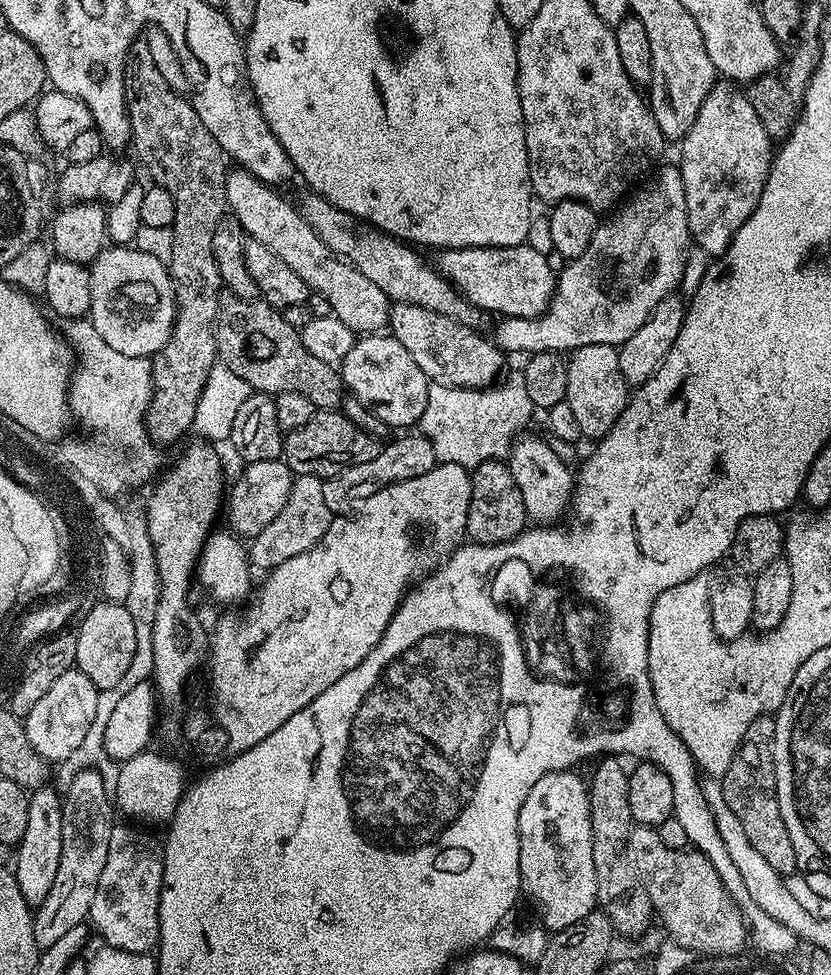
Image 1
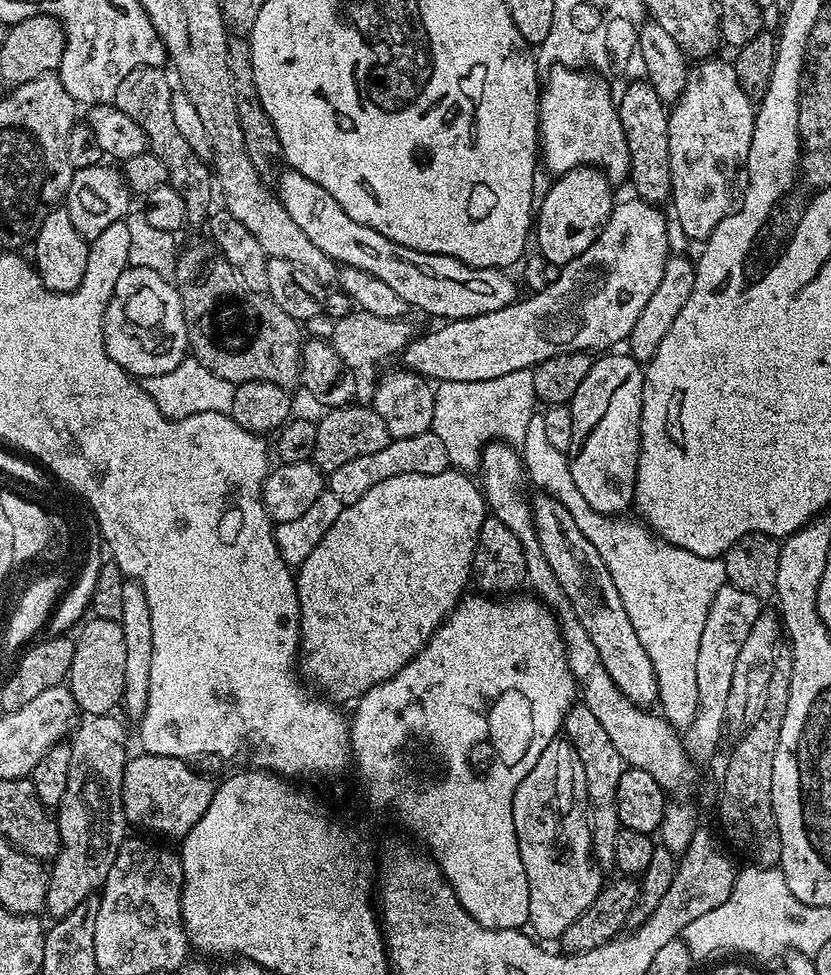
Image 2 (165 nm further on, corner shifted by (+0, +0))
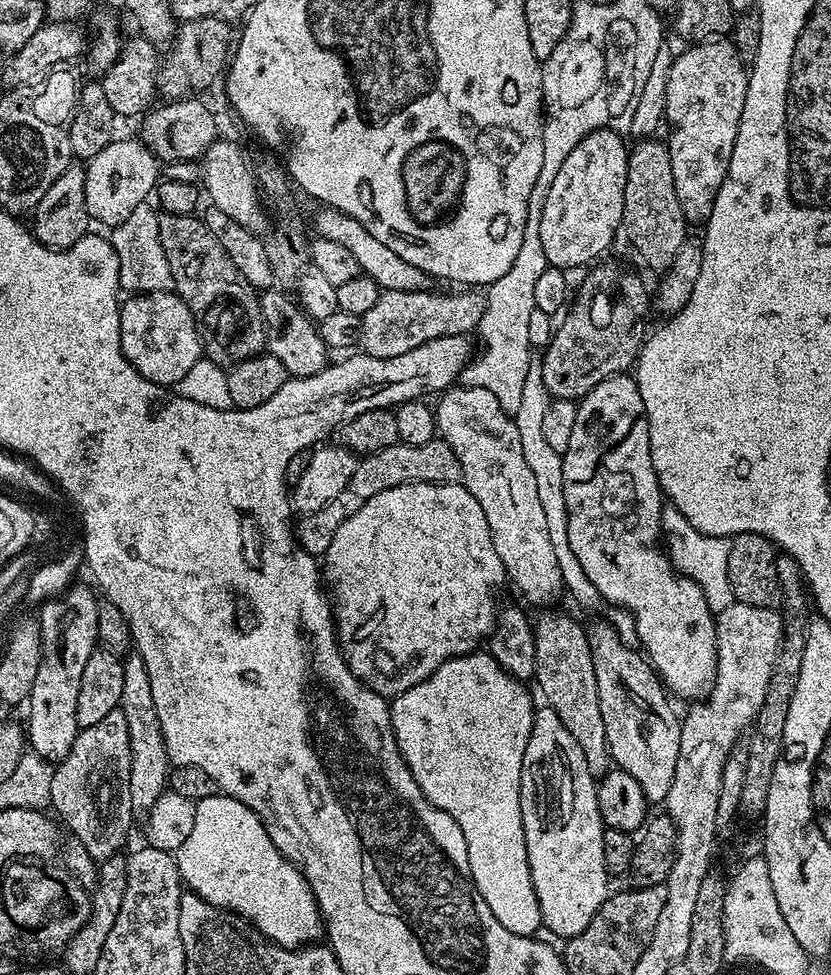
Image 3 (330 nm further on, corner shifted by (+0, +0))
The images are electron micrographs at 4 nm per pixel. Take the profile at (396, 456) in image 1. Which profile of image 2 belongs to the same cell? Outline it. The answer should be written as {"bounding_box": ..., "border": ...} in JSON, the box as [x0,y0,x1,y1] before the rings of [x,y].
{"bounding_box":[326,430,449,504],"border":[[[431,430],[422,434],[414,434],[414,438],[402,438],[388,443],[386,450],[378,450],[374,454],[362,454],[362,458],[354,458],[354,462],[346,462],[346,466],[338,466],[338,470],[327,473],[326,488],[337,496],[343,504],[353,504],[370,490],[370,486],[378,486],[378,482],[386,482],[386,478],[398,478],[398,474],[442,474],[449,471],[444,443]]]}

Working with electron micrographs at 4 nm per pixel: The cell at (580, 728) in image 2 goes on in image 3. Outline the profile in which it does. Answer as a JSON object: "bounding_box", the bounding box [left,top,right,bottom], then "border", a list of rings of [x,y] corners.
{"bounding_box":[534,610,610,778],"border":[[[544,610],[540,617],[535,617],[536,675],[534,684],[540,687],[544,695],[543,703],[562,718],[562,726],[570,730],[574,742],[582,754],[586,754],[586,766],[590,774],[597,778],[605,776],[610,767],[606,725],[602,723],[602,706],[598,702],[598,682],[594,678],[594,658],[588,645],[585,625],[580,625],[572,616],[564,612]]]}

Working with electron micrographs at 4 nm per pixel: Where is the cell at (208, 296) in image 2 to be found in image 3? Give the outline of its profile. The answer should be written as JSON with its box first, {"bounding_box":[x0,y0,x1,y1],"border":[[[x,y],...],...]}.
{"bounding_box":[158,212,268,366],"border":[[[166,212],[161,215],[158,222],[158,234],[162,242],[162,250],[166,250],[166,262],[170,262],[170,274],[174,274],[174,291],[176,295],[182,298],[182,302],[186,302],[190,314],[198,321],[203,355],[221,366],[231,366],[243,360],[249,360],[252,356],[261,355],[265,351],[268,339],[266,338],[266,330],[264,329],[264,319],[262,318],[260,297],[257,289],[252,288],[250,282],[246,282],[246,278],[242,278],[242,274],[238,274],[238,266],[234,266],[234,262],[230,262],[230,254],[226,254],[226,250],[222,250],[222,246],[218,243],[218,238],[214,238],[214,234],[210,234],[210,230],[204,225],[203,219],[196,214],[183,216],[182,214],[170,214]]]}

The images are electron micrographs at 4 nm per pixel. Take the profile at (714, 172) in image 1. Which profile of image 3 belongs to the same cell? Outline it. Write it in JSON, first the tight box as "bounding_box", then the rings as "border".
{"bounding_box":[664,38,747,225],"border":[[[713,38],[693,43],[681,56],[679,53],[672,61],[670,78],[666,78],[664,111],[667,127],[672,127],[672,133],[666,137],[666,143],[670,166],[674,170],[674,190],[678,190],[678,203],[682,206],[682,214],[689,225],[703,225],[710,218],[710,210],[714,210],[714,198],[718,198],[718,190],[728,176],[730,154],[738,138],[738,126],[742,110],[746,106],[747,89],[746,64],[740,59],[731,39]]]}

